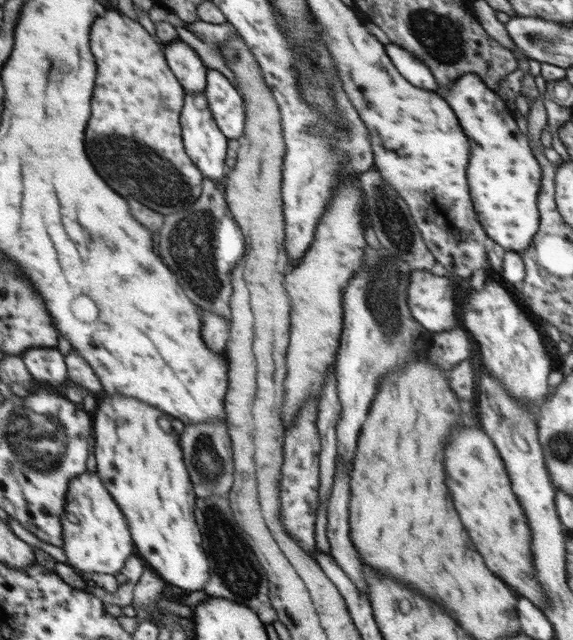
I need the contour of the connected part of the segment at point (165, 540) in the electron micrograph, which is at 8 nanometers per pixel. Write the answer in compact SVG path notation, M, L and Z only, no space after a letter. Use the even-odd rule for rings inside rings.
M104 396L100 406L94 414L97 472L102 472L106 488L118 496L121 511L130 516L133 540L138 540L136 554L166 583L186 593L204 591L210 570L194 518L195 490L178 446L184 424L134 398Z

